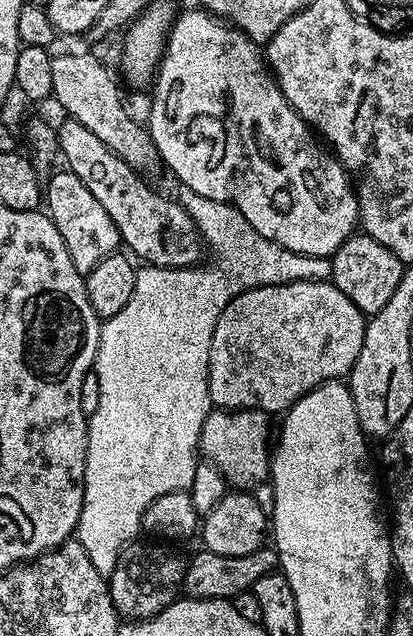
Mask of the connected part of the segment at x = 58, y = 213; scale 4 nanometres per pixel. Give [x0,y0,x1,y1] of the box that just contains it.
[45,169,121,276]

